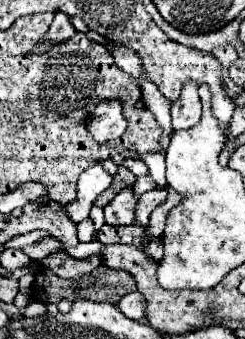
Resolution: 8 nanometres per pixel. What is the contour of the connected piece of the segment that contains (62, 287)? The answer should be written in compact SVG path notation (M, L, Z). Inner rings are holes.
M40 267L36 273L36 279L34 279L34 285L32 285L34 301L46 303L46 305L60 303L62 299L70 299L70 301L88 299L88 301L96 301L96 303L116 305L130 291L136 291L134 277L130 277L126 271L114 271L108 267L100 267L100 269L96 269L96 273L92 277L84 277L84 279L62 279L62 277L56 277L54 273L50 273L50 269Z

